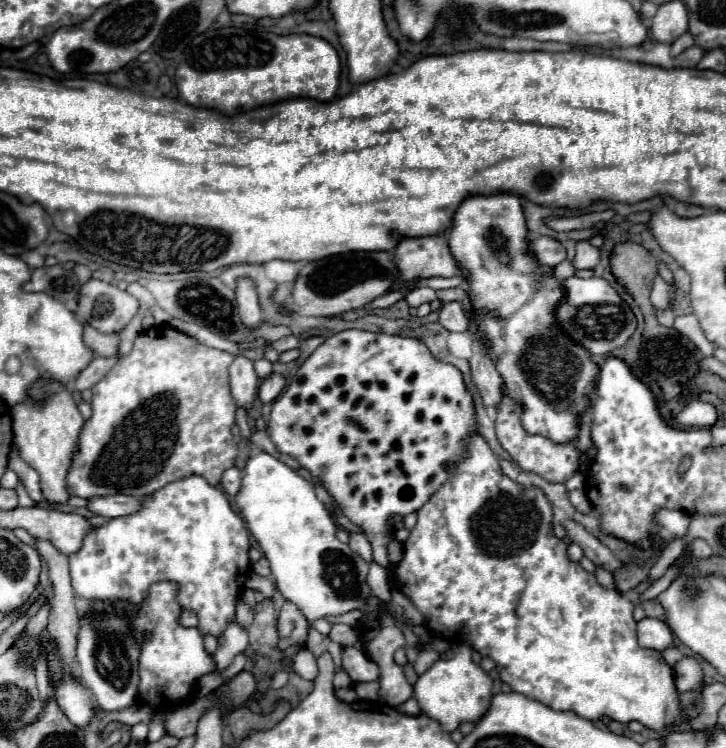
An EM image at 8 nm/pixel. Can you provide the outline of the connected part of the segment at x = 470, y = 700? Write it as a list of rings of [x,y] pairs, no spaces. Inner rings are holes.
[[[462,646],[460,652],[450,660],[438,660],[428,672],[424,672],[414,684],[414,696],[420,710],[444,724],[446,732],[458,730],[462,722],[476,722],[490,706],[492,700],[492,680],[490,676],[472,662],[470,646]]]

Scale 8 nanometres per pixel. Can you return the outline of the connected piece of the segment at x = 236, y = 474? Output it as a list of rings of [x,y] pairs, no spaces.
[[[230,468],[228,472],[224,472],[220,486],[228,496],[236,496],[240,492],[240,482],[242,482],[242,472],[238,468]]]

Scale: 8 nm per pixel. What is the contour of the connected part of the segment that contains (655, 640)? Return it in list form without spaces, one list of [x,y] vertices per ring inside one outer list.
[[[644,618],[638,622],[638,642],[642,648],[666,650],[672,646],[672,632],[664,622]]]

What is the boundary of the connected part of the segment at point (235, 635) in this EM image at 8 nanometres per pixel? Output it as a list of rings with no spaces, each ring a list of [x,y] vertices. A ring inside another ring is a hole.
[[[232,620],[224,628],[222,636],[218,636],[218,650],[214,652],[218,670],[228,668],[228,664],[234,660],[234,656],[244,652],[246,646],[248,646],[248,630],[242,628],[236,620]]]

